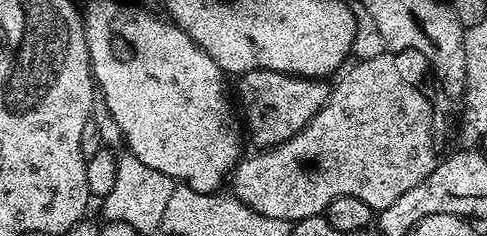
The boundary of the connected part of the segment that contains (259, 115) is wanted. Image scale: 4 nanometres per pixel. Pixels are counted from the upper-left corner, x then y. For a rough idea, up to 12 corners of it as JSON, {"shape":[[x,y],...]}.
{"shape":[[274,70],[237,80],[255,147],[277,148],[322,110],[323,79]]}

